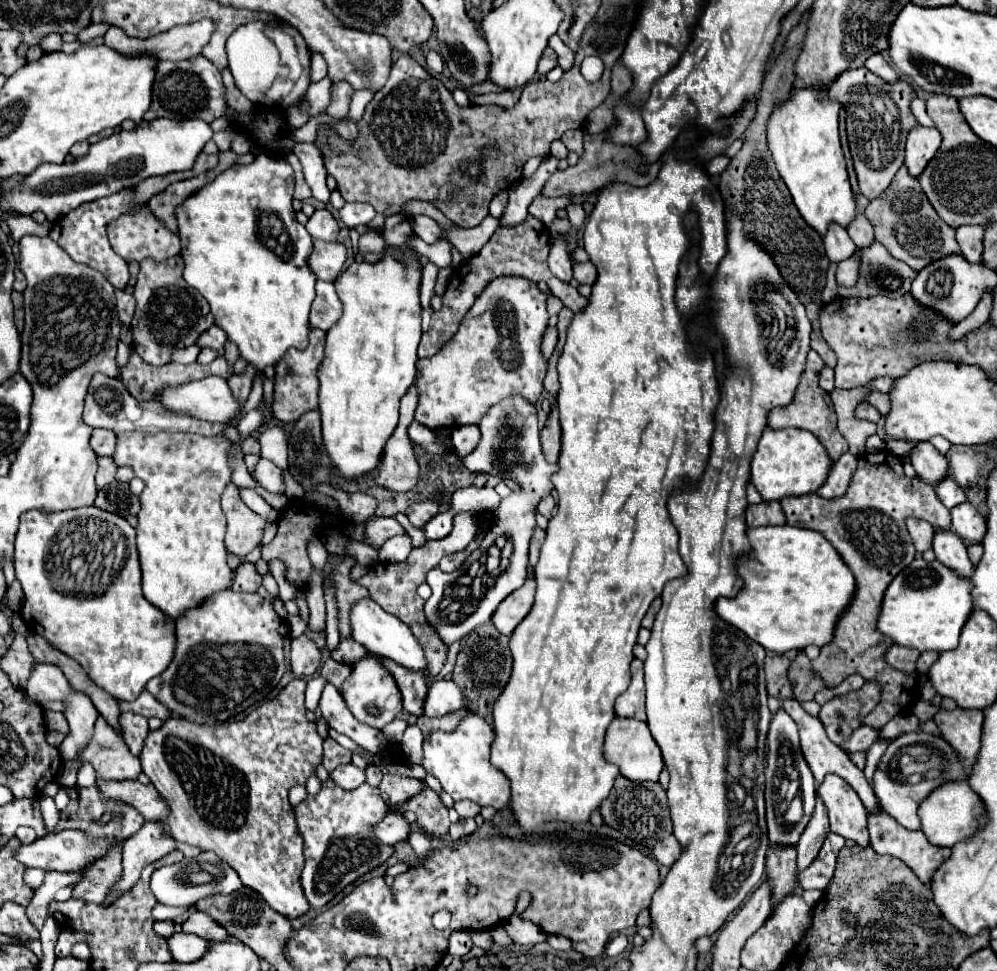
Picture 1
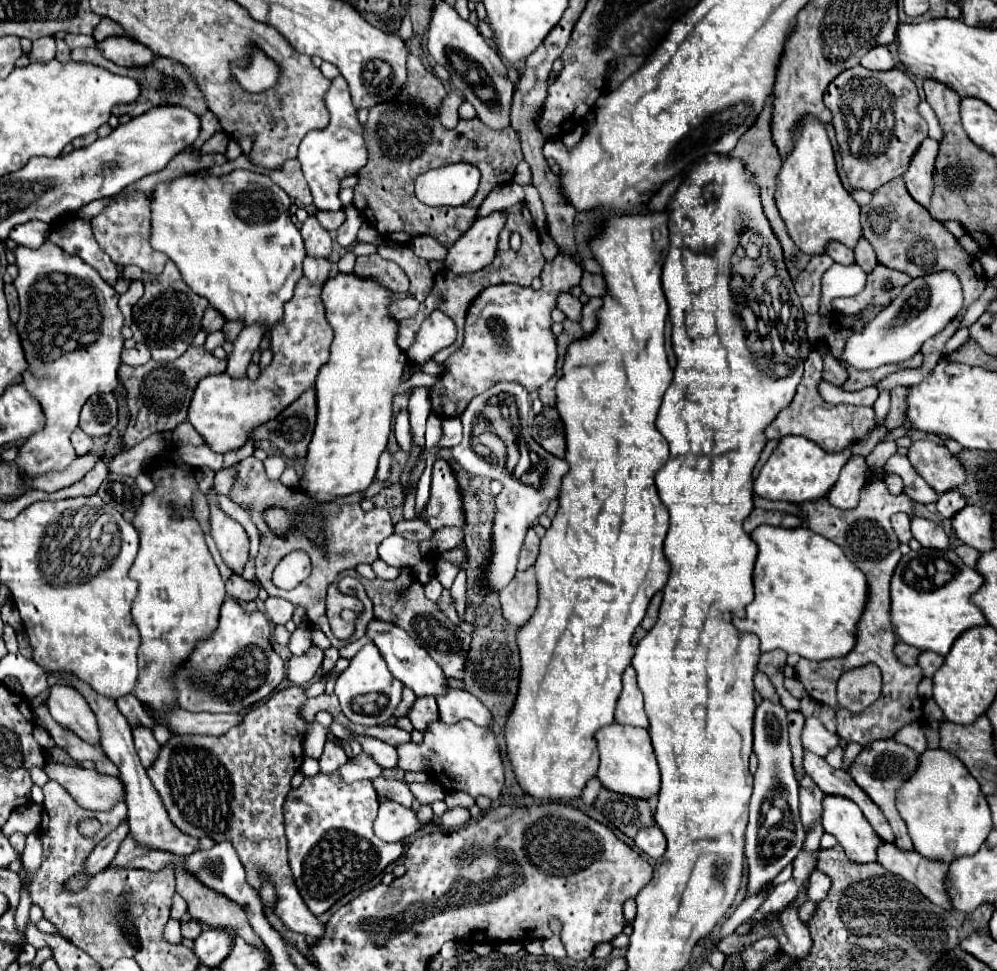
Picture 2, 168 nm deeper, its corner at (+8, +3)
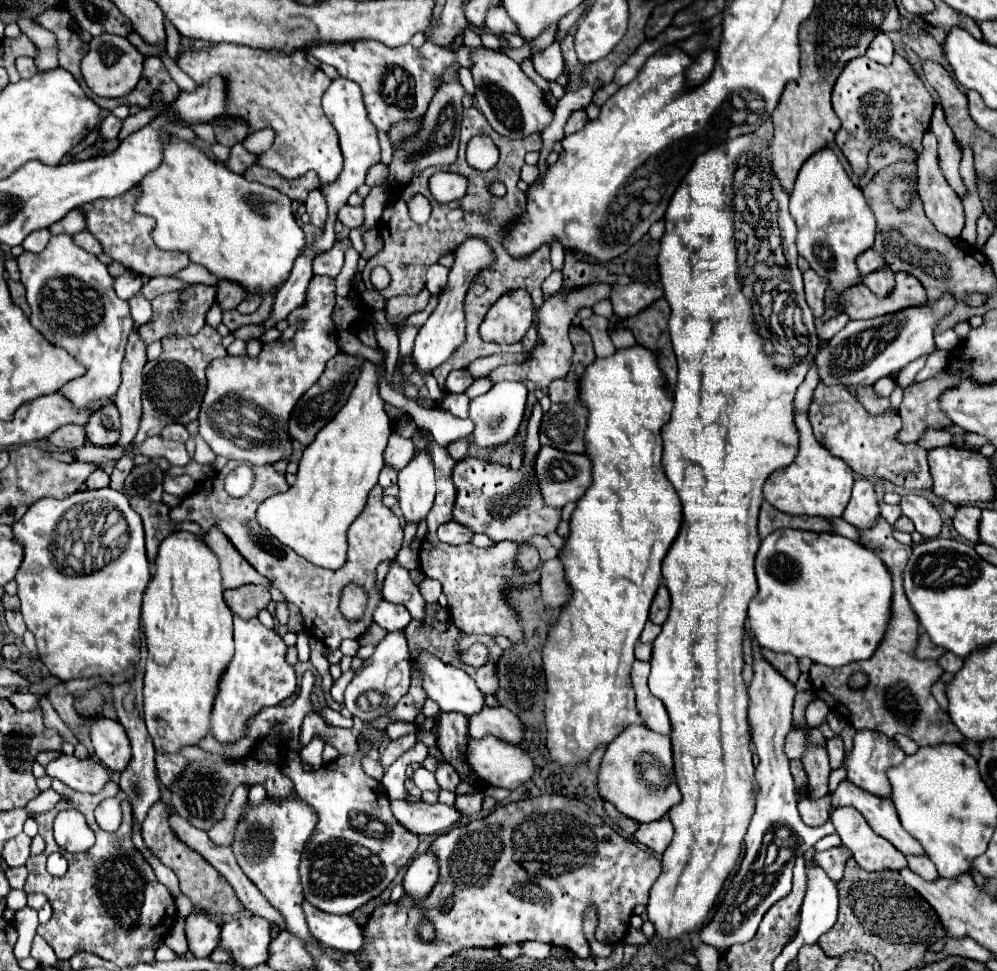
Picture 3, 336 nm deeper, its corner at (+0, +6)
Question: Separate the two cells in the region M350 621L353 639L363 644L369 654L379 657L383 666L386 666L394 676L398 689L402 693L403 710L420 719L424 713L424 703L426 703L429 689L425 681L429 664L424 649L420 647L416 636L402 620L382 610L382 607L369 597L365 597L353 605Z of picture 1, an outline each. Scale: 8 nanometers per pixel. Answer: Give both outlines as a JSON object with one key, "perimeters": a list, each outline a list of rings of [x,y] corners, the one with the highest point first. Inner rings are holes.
{"perimeters":[[[[365,597],[353,605],[350,621],[353,639],[363,644],[369,654],[375,655],[379,659],[395,662],[397,665],[403,666],[403,669],[408,670],[409,673],[427,673],[428,659],[426,659],[424,649],[417,642],[416,636],[402,620],[382,610],[382,607],[378,606],[374,600]]],[[[381,659],[383,666],[394,676],[394,680],[398,684],[398,689],[403,697],[403,710],[412,716],[419,718],[424,713],[424,703],[428,695],[429,686],[426,685],[425,673],[409,673],[403,669],[403,666],[397,665],[395,662]]]]}

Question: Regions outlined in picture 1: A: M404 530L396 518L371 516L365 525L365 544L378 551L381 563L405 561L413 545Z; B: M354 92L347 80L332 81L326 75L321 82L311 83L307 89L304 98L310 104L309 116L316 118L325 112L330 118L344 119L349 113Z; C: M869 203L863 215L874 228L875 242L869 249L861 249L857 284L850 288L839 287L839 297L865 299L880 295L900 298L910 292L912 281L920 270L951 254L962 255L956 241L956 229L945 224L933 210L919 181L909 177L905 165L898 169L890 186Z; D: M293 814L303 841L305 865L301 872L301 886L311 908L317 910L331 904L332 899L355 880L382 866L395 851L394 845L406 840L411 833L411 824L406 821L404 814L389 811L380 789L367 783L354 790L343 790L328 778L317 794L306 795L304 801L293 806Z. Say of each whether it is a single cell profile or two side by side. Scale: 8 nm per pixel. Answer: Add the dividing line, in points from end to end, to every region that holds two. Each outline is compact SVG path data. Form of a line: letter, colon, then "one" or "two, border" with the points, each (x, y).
A: two, border (404, 533), (393, 535), (378, 550)
B: two, border (333, 81), (329, 87), (330, 97), (325, 111)
C: two, border (875, 241), (894, 257), (904, 261), (916, 273)
D: two, border (389, 811), (375, 825), (373, 832), (384, 843), (393, 845)

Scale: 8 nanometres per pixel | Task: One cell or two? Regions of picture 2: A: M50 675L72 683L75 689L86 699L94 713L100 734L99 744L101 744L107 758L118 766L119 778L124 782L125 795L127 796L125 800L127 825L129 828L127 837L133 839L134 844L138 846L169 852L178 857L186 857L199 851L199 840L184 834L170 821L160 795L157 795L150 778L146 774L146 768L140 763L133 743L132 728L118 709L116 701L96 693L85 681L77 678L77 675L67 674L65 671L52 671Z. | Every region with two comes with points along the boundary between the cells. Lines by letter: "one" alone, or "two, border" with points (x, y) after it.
A: one

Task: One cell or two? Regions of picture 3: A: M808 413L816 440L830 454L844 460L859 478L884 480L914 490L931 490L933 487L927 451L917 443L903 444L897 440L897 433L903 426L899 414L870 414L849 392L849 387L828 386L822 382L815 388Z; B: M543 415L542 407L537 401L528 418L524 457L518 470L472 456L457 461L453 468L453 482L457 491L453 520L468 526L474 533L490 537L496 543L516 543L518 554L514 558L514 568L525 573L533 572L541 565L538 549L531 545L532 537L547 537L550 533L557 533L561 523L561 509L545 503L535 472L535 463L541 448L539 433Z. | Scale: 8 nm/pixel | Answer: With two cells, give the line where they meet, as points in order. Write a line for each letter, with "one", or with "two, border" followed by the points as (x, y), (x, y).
A: one
B: one

